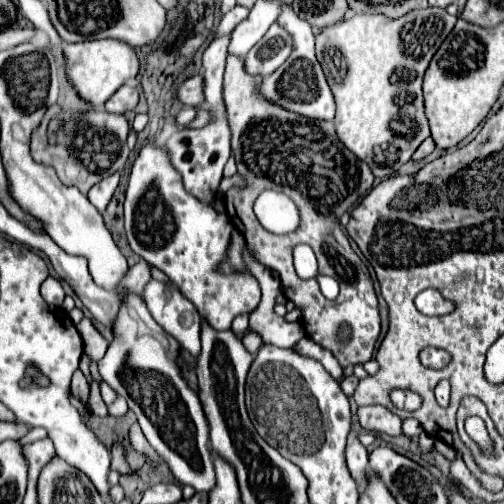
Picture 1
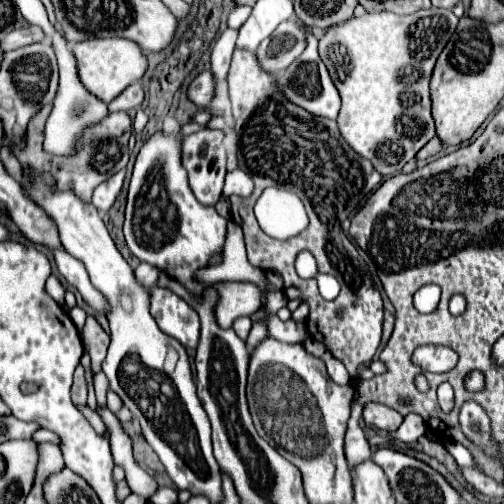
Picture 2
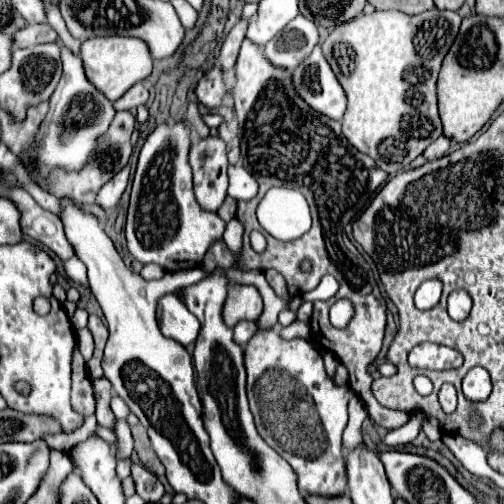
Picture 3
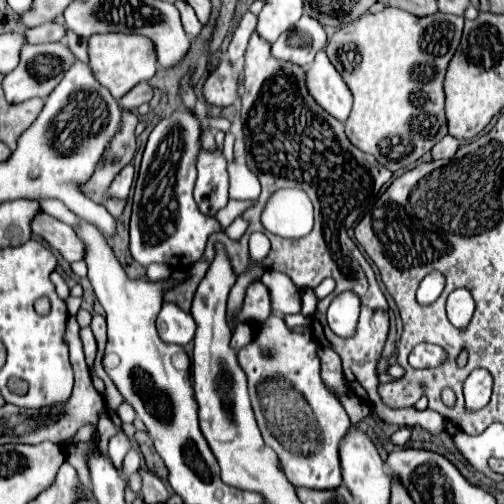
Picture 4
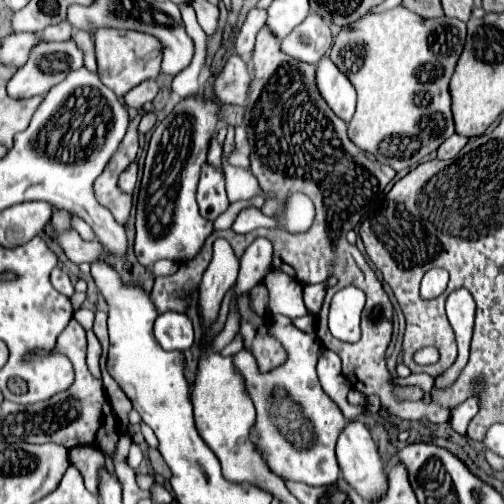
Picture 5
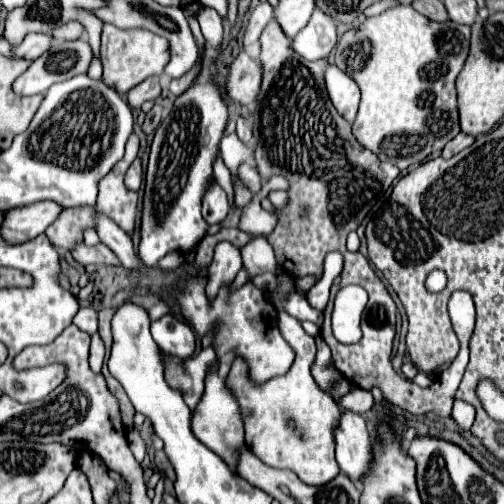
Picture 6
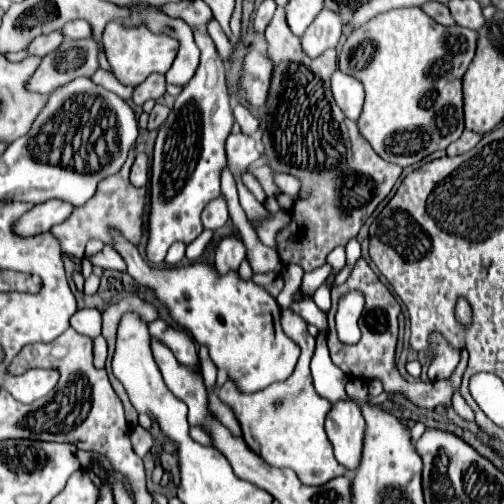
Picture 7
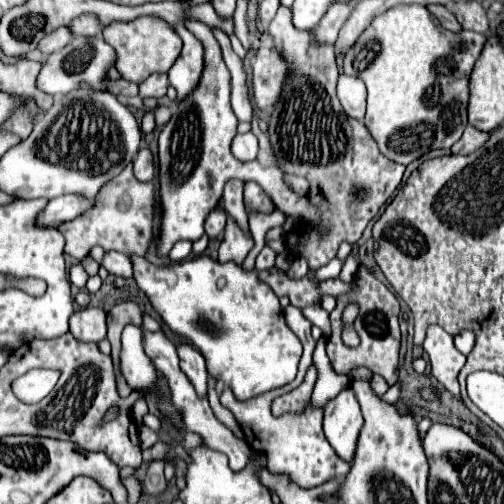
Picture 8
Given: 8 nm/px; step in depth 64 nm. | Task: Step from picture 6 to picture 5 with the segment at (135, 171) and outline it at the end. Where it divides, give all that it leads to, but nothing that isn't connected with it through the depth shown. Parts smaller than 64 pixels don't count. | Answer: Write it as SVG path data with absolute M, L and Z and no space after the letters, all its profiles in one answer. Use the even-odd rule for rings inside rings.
M132 162L132 164L130 164L130 166L120 174L120 180L118 180L120 190L122 190L122 192L132 194L134 186L136 186L136 178L138 178L138 164L136 164L136 162Z

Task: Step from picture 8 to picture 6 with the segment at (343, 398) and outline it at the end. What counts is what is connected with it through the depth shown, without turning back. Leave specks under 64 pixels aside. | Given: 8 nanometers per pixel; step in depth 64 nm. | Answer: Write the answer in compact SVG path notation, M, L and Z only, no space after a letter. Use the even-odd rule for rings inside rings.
M342 412L340 426L336 430L336 460L340 470L354 480L354 484L360 484L372 466L372 438L366 430L366 420L356 412Z

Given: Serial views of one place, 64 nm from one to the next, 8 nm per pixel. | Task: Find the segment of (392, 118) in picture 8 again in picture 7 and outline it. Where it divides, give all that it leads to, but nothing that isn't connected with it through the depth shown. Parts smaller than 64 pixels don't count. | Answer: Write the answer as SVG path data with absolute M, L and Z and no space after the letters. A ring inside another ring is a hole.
M396 8L396 10L388 10L384 14L378 14L374 16L372 20L368 20L368 24L356 28L352 34L348 34L346 42L342 44L342 50L338 54L338 68L354 78L358 78L364 86L364 92L366 92L366 98L364 98L364 108L362 108L362 114L358 118L358 130L360 134L364 136L364 140L368 140L368 144L374 148L376 154L380 154L380 158L392 162L392 164L398 164L402 168L406 166L412 166L412 164L418 164L422 158L426 158L428 154L436 152L438 148L440 150L446 150L448 144L452 144L454 140L460 138L462 130L464 130L464 114L462 114L462 76L466 72L466 66L472 62L474 58L474 50L476 50L476 32L470 30L470 28L460 28L460 26L442 26L442 24L436 24L430 16L426 16L420 8Z

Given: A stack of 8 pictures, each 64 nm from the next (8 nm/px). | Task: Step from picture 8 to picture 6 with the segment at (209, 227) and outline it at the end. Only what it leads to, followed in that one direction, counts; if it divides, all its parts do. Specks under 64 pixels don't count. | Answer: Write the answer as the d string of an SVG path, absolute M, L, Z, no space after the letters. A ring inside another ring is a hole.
M216 180L210 182L210 186L204 192L204 200L202 200L202 216L208 224L218 224L224 222L224 218L228 216L230 204L228 204L228 196L226 192L218 186Z

